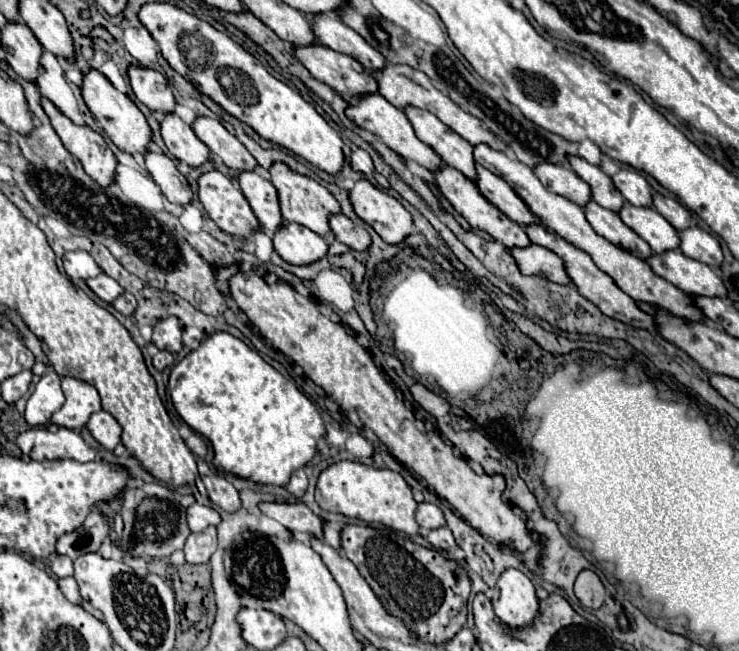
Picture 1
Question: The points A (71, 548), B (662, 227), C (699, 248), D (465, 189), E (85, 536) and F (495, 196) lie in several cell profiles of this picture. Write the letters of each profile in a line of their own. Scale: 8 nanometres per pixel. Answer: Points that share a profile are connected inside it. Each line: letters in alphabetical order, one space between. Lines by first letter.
A E
B
C
D
F

